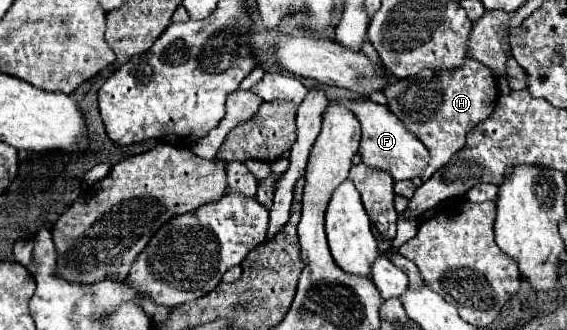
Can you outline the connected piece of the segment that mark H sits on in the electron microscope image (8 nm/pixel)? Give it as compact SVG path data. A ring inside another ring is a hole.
M469 59L455 71L425 69L417 77L399 79L385 89L385 97L389 99L389 109L429 149L431 161L421 175L421 179L427 181L463 147L467 133L493 113L497 103L497 83L485 65Z

